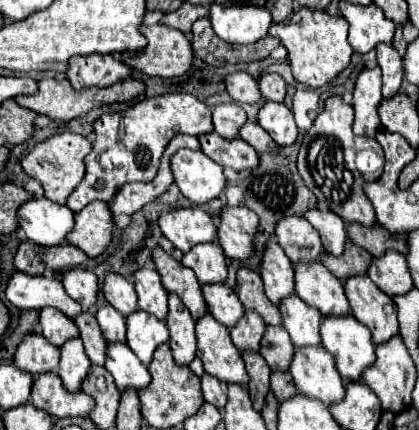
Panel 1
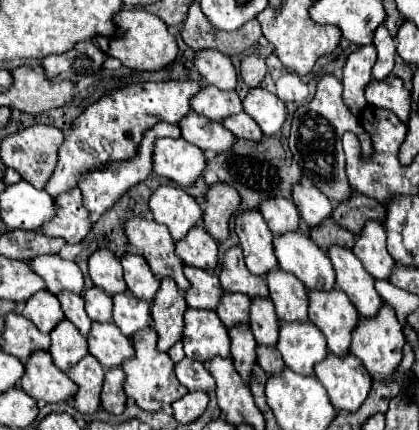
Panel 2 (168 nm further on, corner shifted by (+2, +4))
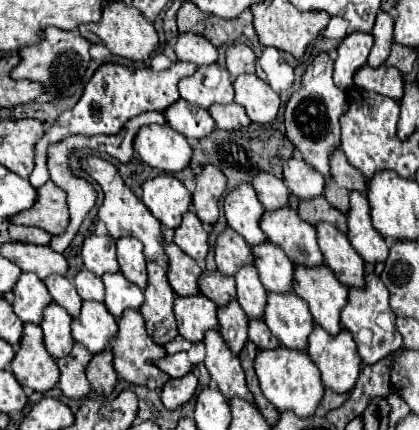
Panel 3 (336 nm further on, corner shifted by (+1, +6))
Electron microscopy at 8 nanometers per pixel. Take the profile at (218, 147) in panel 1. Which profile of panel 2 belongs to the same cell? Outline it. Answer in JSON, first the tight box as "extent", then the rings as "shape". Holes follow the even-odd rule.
{"extent":[178,112,236,154],"shape":[[[192,112],[184,122],[178,124],[182,130],[182,138],[190,144],[196,144],[204,152],[222,154],[234,148],[236,136],[226,130],[220,122],[208,122],[206,118],[200,118],[200,114]]]}

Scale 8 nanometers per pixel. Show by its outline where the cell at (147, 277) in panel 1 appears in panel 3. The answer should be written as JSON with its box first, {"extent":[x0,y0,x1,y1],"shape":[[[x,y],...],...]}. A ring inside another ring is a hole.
{"extent":[115,236,147,288],"shape":[[[125,236],[125,238],[117,238],[115,246],[117,246],[117,262],[123,276],[129,278],[139,288],[145,288],[147,272],[145,272],[143,244],[133,236]]]}

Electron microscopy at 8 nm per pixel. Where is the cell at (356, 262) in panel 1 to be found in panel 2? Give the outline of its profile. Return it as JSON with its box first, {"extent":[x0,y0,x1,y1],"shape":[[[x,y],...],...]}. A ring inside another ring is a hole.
{"extent":[310,218,356,252],"shape":[[[328,218],[324,222],[324,226],[320,226],[320,230],[312,230],[310,238],[324,250],[328,252],[330,246],[344,246],[344,248],[352,248],[356,242],[356,236],[348,230],[344,230],[342,226],[338,226],[332,218]]]}

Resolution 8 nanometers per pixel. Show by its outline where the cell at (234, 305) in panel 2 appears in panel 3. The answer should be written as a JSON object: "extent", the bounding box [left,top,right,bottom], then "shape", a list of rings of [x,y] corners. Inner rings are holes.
{"extent":[197,270,235,306],"shape":[[[203,270],[197,286],[201,290],[201,294],[205,294],[209,300],[213,300],[217,306],[225,306],[229,300],[235,298],[235,284],[231,276],[221,274],[219,270],[211,272],[211,270]]]}

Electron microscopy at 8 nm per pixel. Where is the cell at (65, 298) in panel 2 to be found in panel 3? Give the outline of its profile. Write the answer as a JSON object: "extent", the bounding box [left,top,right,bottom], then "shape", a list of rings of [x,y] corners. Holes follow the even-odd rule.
{"extent":[43,274,81,316],"shape":[[[53,274],[53,276],[47,276],[43,284],[47,286],[51,298],[57,304],[61,304],[71,316],[77,316],[77,312],[81,310],[81,298],[77,296],[77,290],[73,288],[71,280],[67,280],[61,274]]]}

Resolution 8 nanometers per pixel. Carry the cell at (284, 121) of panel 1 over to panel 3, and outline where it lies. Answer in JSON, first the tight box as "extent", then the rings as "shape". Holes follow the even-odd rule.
{"extent":[233,74,279,124],"shape":[[[241,74],[233,82],[235,102],[241,104],[247,116],[257,124],[267,124],[275,120],[279,110],[279,94],[269,88],[267,82],[259,80],[255,74]]]}

